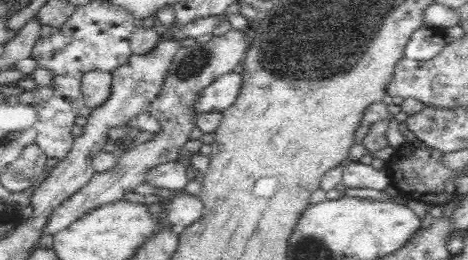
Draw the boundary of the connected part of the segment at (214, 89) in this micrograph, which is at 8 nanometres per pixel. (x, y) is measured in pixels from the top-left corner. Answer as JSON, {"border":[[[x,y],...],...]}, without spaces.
{"border":[[[230,72],[220,76],[200,94],[196,116],[204,111],[228,109],[228,106],[236,102],[243,85],[244,78],[240,72]]]}

